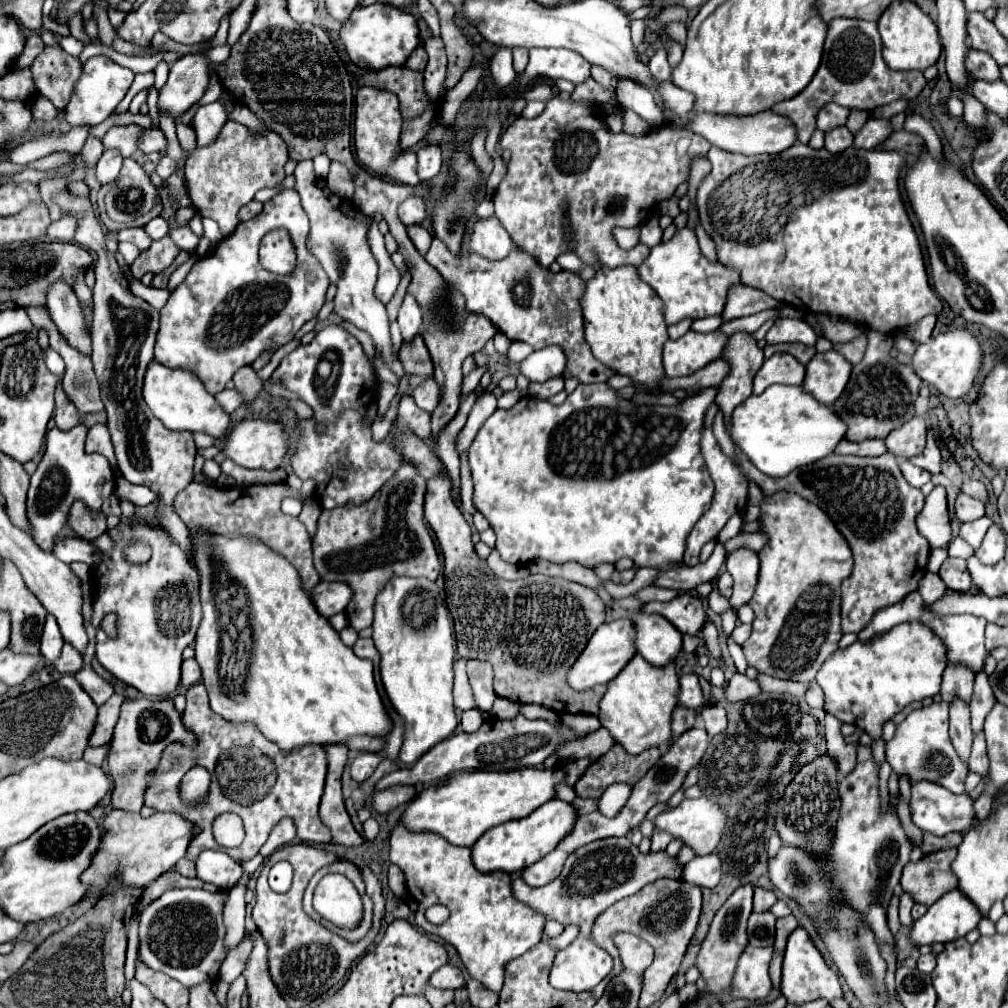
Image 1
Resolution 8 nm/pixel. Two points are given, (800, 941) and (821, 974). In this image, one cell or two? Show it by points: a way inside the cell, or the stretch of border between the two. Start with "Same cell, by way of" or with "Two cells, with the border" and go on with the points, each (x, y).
Same cell, by way of (812, 954)

